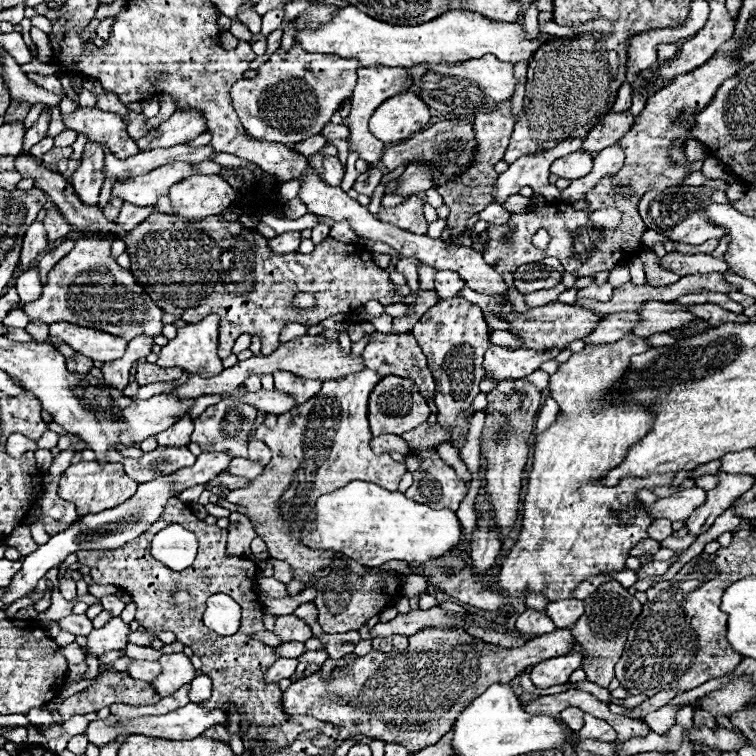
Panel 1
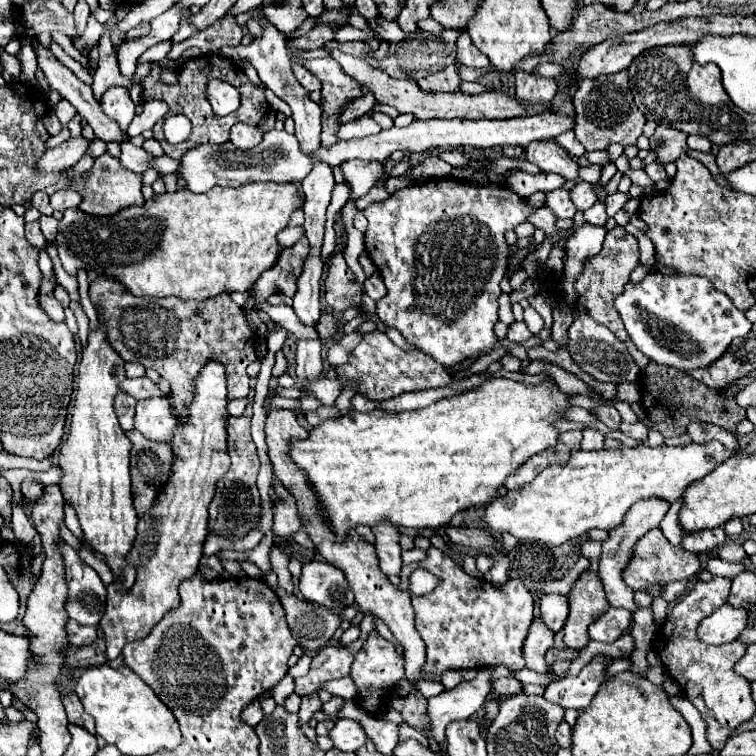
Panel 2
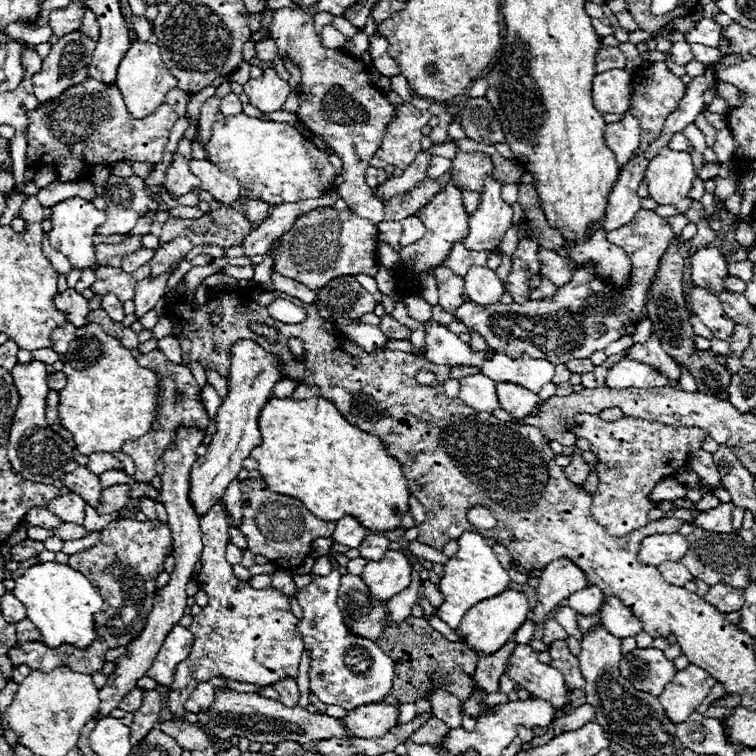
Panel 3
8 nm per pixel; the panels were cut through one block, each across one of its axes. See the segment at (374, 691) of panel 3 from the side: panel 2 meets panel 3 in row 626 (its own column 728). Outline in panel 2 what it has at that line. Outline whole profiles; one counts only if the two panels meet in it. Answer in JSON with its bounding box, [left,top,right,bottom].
[614,272,752,374]

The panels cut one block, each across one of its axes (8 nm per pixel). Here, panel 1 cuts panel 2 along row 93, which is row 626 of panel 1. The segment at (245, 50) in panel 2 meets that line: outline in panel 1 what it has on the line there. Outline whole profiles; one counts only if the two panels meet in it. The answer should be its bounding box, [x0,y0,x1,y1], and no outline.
[274,614,312,642]

